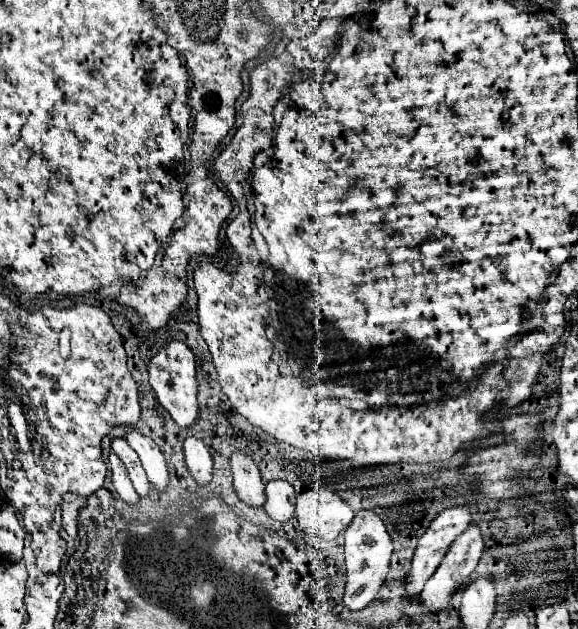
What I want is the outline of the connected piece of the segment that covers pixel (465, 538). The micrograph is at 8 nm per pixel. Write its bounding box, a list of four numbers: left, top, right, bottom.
[419,522,483,612]

